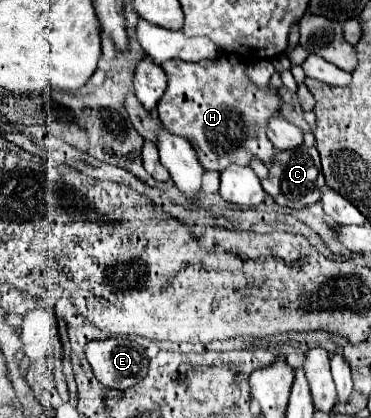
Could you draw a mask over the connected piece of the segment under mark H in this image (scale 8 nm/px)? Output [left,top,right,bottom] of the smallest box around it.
[157,55,281,173]

